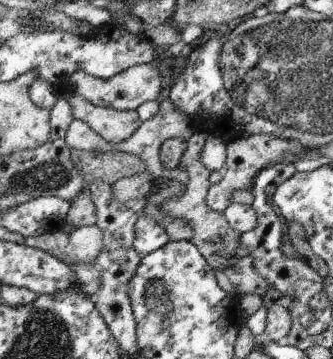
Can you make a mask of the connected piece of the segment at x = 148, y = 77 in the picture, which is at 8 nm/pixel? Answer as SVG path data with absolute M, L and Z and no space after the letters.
M153 63L129 67L108 79L97 78L79 70L73 73L69 83L73 85L73 90L87 102L98 107L111 107L120 111L138 110L141 104L157 100L163 90L163 78Z

